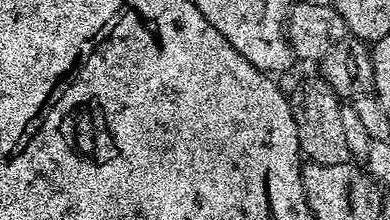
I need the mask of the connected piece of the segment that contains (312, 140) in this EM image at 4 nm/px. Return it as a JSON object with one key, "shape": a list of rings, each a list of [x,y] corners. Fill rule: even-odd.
{"shape":[[[313,75],[298,83],[291,93],[289,107],[297,131],[298,148],[307,155],[310,162],[329,165],[345,165],[350,162],[348,141],[349,125],[345,123],[339,103],[340,96],[322,77]]]}

